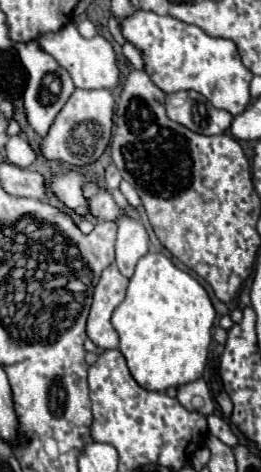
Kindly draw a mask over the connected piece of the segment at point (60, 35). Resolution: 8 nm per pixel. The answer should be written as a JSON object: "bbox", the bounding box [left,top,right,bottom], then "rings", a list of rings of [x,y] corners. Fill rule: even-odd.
{"bbox":[33,21,119,89],"rings":[[[69,21],[59,31],[43,33],[37,39],[33,39],[41,51],[49,53],[73,79],[75,87],[79,89],[113,89],[119,83],[119,69],[115,61],[115,51],[109,45],[109,41],[101,35],[95,35],[93,39],[85,39],[79,35],[77,25]]]}

